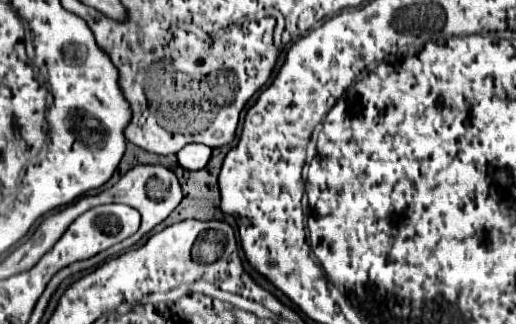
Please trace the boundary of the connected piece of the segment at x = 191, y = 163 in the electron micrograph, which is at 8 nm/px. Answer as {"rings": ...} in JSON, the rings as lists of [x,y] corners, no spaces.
{"rings":[[[190,144],[190,146],[184,146],[182,150],[178,150],[176,158],[178,158],[178,164],[186,170],[200,170],[208,164],[210,154],[212,154],[212,150],[208,146]]]}

